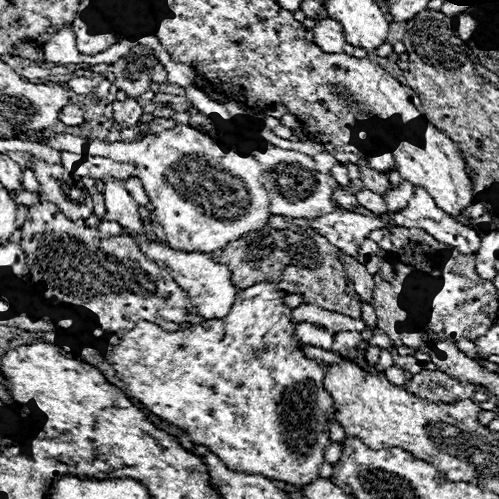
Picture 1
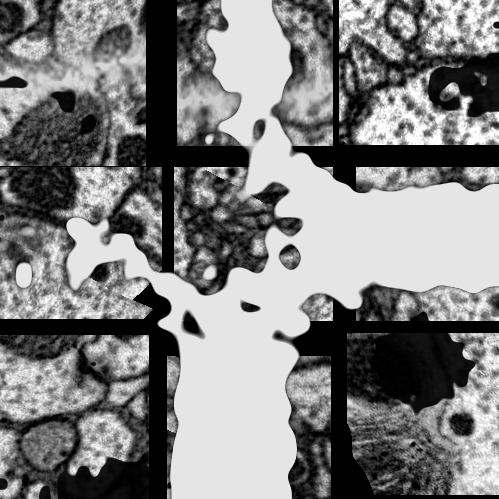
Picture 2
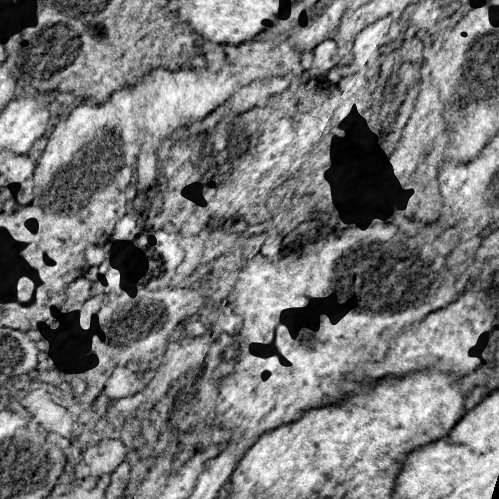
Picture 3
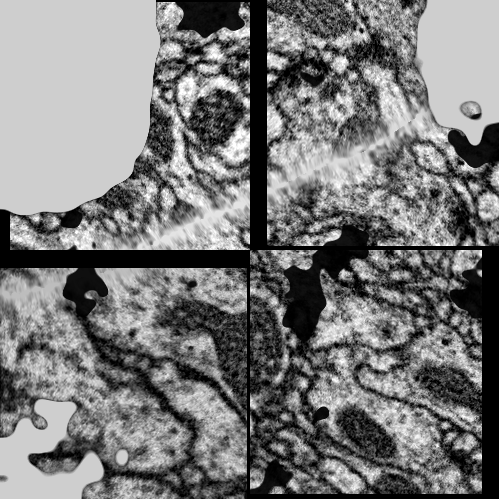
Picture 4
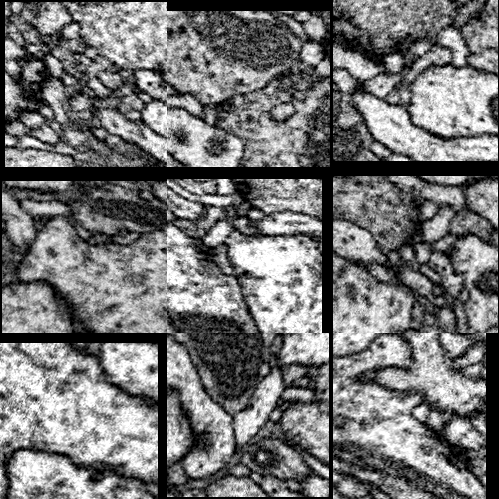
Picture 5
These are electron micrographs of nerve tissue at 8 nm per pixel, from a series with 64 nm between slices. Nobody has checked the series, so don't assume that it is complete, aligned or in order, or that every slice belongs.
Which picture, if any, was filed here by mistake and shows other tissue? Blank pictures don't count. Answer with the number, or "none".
2

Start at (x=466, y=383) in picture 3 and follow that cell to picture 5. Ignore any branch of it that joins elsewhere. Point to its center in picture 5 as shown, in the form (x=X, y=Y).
(x=177, y=474)

